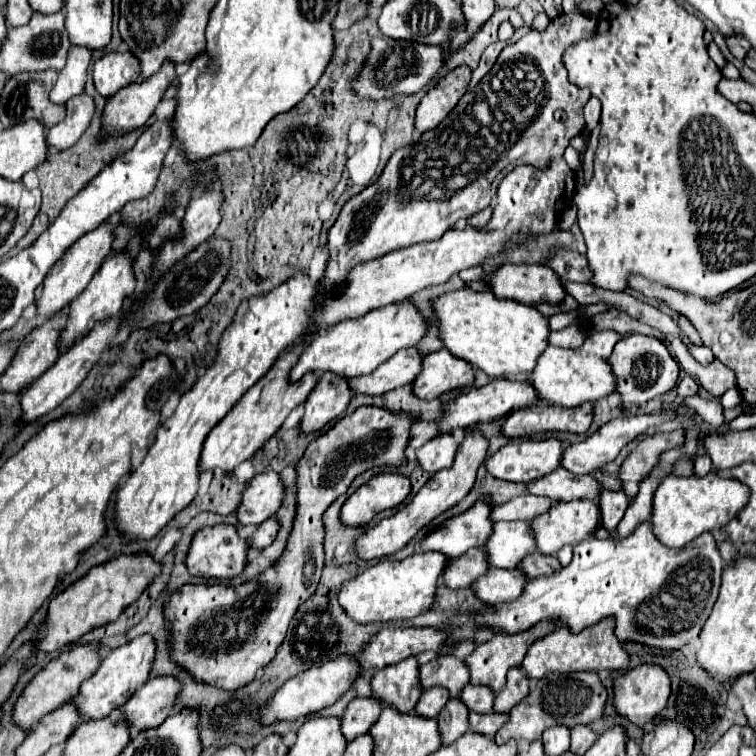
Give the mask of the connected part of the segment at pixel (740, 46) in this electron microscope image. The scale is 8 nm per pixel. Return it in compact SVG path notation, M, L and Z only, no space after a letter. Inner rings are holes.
M731 37L731 39L727 39L727 45L729 45L729 51L733 53L733 57L739 59L739 61L743 61L745 55L749 53L749 49L751 49L751 45L749 45L745 39L741 39L741 37Z

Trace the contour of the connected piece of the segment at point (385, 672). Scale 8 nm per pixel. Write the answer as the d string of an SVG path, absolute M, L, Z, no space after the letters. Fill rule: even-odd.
M407 657L405 661L375 671L371 687L375 697L393 703L401 713L413 711L423 695L417 657Z

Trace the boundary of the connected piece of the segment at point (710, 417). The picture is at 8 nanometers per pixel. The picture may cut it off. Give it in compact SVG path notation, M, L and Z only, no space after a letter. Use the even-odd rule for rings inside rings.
M695 394L686 397L683 402L687 407L695 409L704 422L715 427L723 423L723 407L719 401L706 400Z

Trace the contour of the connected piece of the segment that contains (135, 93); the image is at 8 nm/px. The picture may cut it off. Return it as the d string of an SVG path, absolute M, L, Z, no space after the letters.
M165 61L163 67L151 75L149 79L143 79L141 83L135 85L127 85L121 91L117 91L113 97L109 97L109 103L105 107L103 113L103 121L105 121L105 133L113 133L113 135L123 135L135 127L143 127L145 121L153 115L155 107L159 105L165 89L171 85L171 81L175 79L175 63L173 61Z

